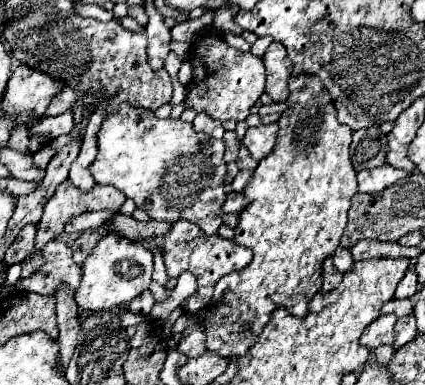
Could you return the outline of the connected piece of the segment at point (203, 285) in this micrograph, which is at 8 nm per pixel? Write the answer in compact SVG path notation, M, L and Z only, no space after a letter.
M177 220L161 240L163 240L163 258L167 266L167 276L177 278L181 272L191 272L197 278L197 292L213 290L219 278L223 278L225 274L243 270L253 258L253 252L249 248L237 246L233 240L225 240L217 234L207 236L199 232L199 236L195 238L195 224L187 220Z

